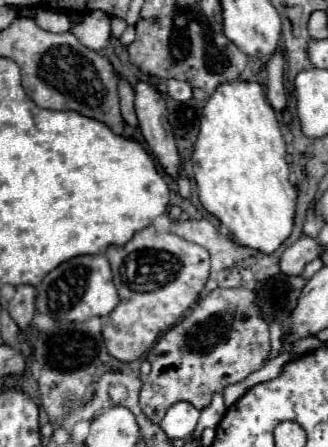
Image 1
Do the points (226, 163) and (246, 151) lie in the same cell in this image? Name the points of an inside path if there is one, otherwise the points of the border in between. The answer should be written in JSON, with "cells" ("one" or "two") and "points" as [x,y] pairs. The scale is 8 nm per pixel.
{"cells":"one","points":[[238,158]]}

